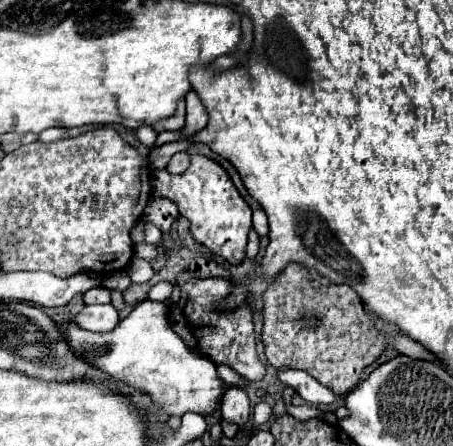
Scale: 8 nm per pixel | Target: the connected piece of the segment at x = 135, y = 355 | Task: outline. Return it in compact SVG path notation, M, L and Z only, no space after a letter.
M145 299L109 333L91 333L73 323L63 323L61 331L75 355L85 357L87 363L111 373L115 379L143 389L157 405L163 407L165 413L183 415L187 411L195 411L199 415L211 415L221 403L225 383L207 357L191 353L183 341L167 329L167 321L167 307Z

